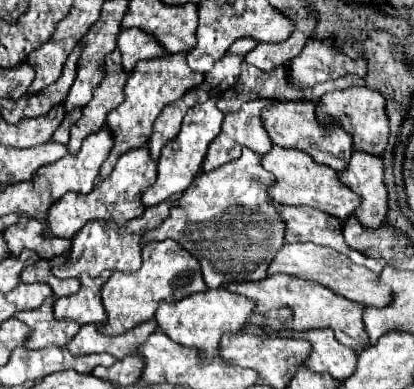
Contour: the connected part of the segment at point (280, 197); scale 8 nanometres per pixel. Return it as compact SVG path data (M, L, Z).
M273 146L271 152L263 156L263 168L267 168L277 178L277 182L271 186L271 196L279 204L311 206L339 220L349 218L361 204L361 198L339 180L337 170L315 164L313 158L309 154L303 154L301 150L283 150L281 146Z

